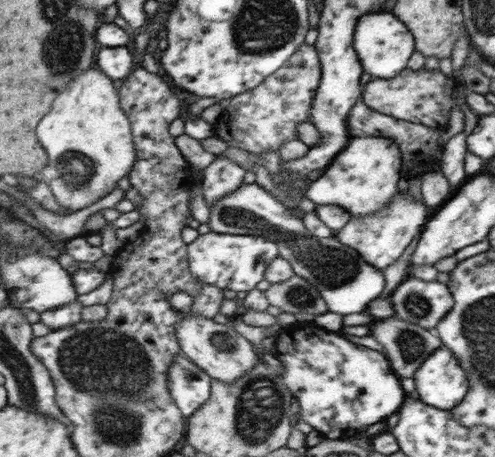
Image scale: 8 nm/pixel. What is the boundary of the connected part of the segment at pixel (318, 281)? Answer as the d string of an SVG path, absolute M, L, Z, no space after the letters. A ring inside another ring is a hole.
M255 182L241 185L240 189L233 190L233 193L217 198L208 209L208 227L213 233L261 236L275 242L278 255L290 263L294 275L306 279L319 292L323 301L327 303L327 312L332 311L343 316L363 312L365 305L369 303L369 299L379 297L381 291L383 291L381 270L375 269L369 263L365 263L354 249L339 243L333 234L317 238L303 227L300 217L295 217L291 211L287 211L283 201L271 196L269 192L263 190Z

